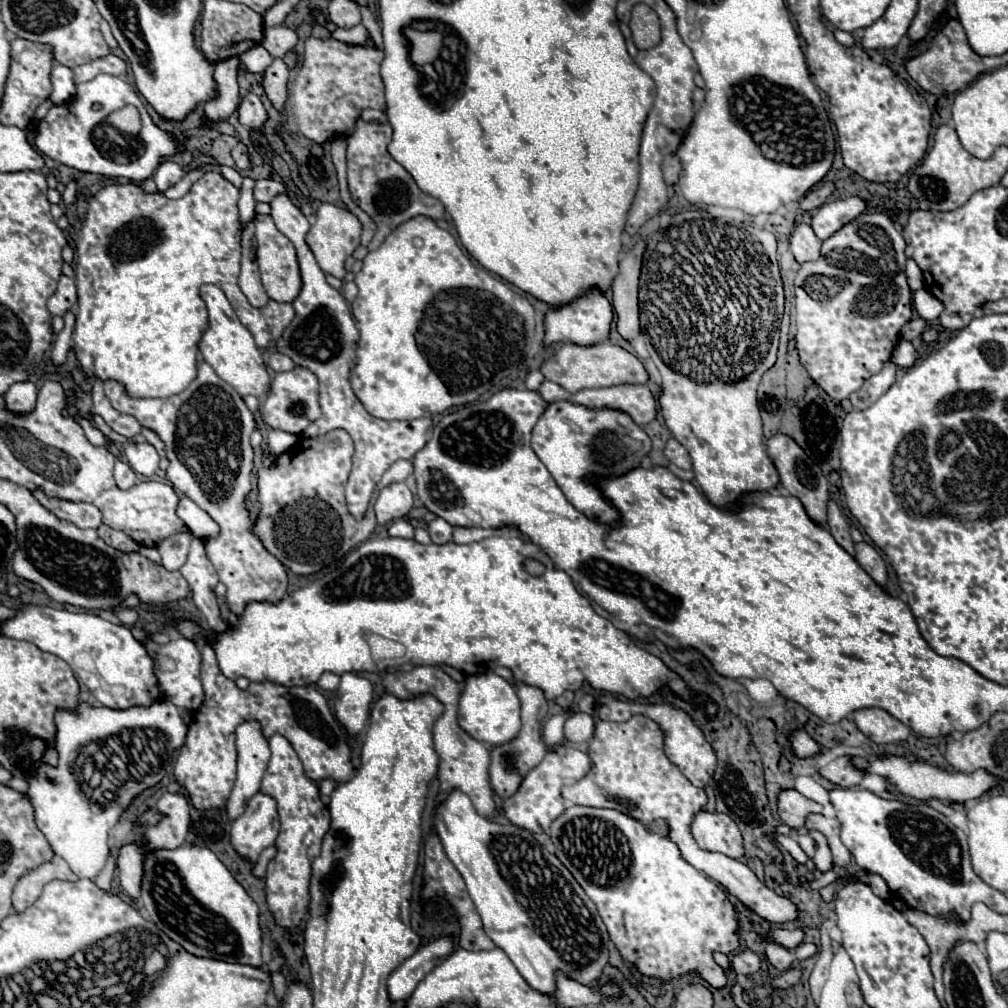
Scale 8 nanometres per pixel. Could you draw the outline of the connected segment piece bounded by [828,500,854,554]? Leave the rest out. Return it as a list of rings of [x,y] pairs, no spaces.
[[[828,500],[828,530],[834,536],[834,540],[848,552],[854,554],[854,542],[848,530],[848,524],[840,512],[840,508],[836,506],[834,500]]]

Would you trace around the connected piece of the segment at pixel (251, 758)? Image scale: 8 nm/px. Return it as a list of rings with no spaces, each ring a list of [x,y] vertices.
[[[246,720],[236,728],[236,752],[238,776],[226,804],[230,820],[236,820],[246,810],[246,802],[260,790],[260,780],[268,766],[270,748],[258,720]]]

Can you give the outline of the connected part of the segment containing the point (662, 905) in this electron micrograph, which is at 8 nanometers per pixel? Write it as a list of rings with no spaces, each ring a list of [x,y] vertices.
[[[590,806],[566,808],[548,830],[552,844],[556,846],[556,856],[596,904],[598,914],[624,960],[632,962],[646,976],[672,980],[686,972],[698,972],[710,986],[722,988],[726,986],[726,976],[714,962],[712,952],[734,952],[740,948],[736,910],[712,878],[682,858],[678,846],[668,838],[668,832],[666,822],[662,820],[646,826],[618,810]]]

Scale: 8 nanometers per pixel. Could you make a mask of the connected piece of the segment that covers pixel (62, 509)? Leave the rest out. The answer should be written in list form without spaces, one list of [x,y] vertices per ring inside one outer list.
[[[48,498],[48,510],[60,520],[76,524],[78,528],[98,528],[102,524],[100,510],[88,502],[66,502]]]

